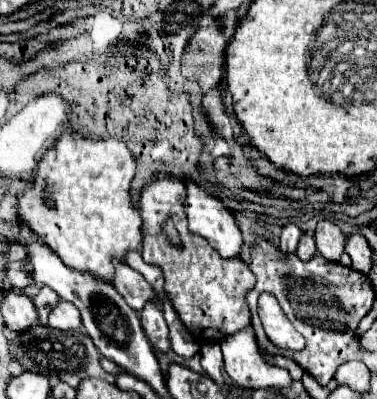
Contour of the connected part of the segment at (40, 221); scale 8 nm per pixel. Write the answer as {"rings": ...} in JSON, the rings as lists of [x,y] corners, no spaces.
{"rings":[[[66,126],[62,136],[44,152],[34,178],[18,198],[18,212],[34,232],[74,270],[112,280],[112,258],[124,260],[126,250],[140,250],[142,218],[132,208],[128,188],[134,178],[134,158],[118,138],[92,140]]]}

